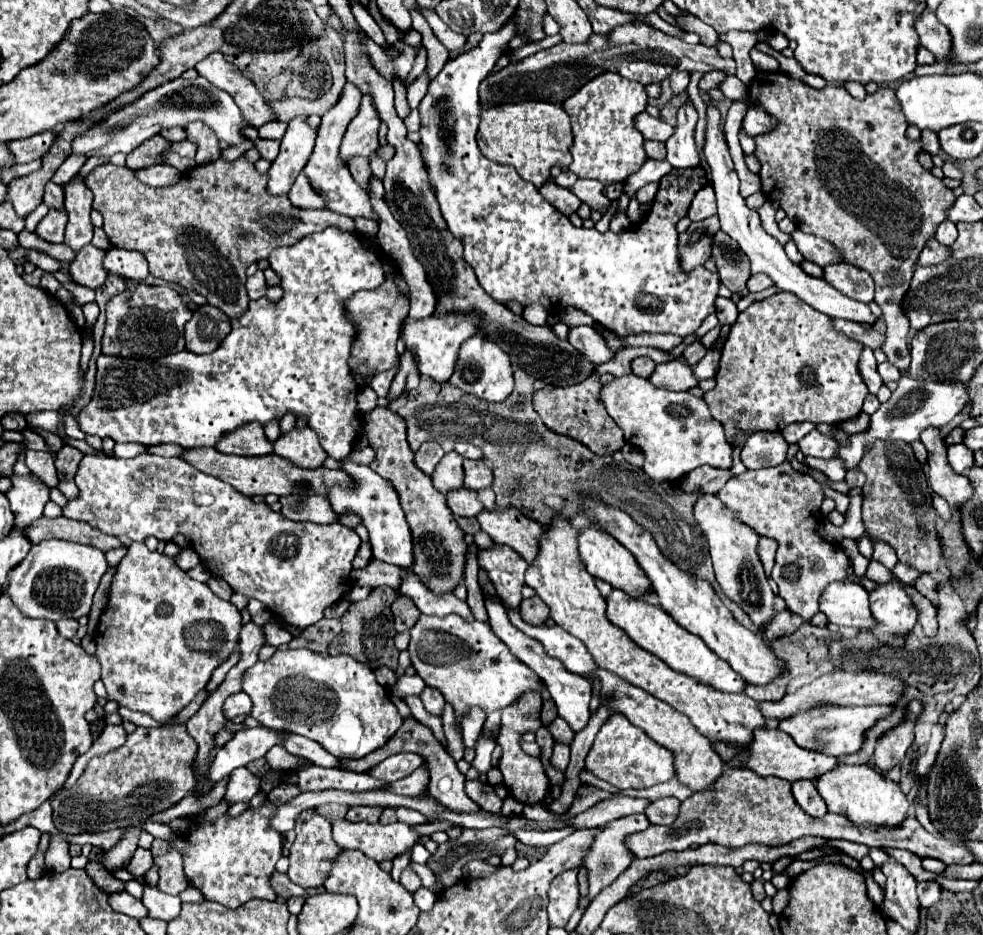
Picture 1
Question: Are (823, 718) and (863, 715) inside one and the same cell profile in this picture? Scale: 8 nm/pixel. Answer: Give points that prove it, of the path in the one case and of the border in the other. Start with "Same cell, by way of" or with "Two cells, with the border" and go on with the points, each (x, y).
Same cell, by way of (842, 717)

